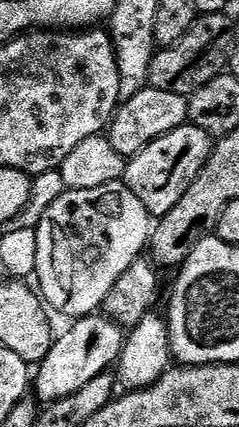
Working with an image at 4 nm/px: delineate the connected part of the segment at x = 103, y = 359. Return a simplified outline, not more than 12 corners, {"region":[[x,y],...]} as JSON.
{"region":[[81,316],[34,372],[45,405],[105,375],[126,332],[111,316]]}

